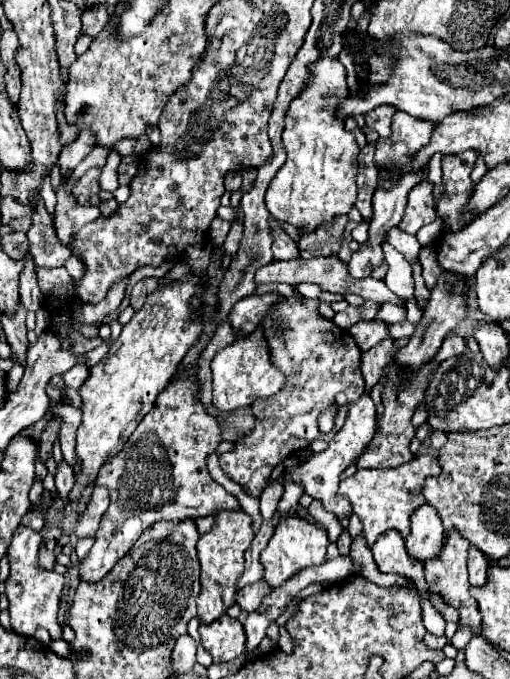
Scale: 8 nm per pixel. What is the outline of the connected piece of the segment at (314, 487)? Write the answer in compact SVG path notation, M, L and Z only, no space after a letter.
M362 393L362 397L348 405L348 415L346 415L346 421L342 425L342 429L334 435L334 439L328 443L328 449L322 451L322 453L316 453L316 455L310 455L308 461L296 465L296 467L288 467L280 481L284 483L286 479L288 481L296 481L296 483L302 483L306 493L320 499L324 503L324 509L334 513L336 517L342 517L342 515L352 515L352 507L350 507L350 501L344 499L344 497L338 497L338 483L340 483L340 473L360 455L360 451L370 443L370 439L374 437L376 433L376 405L370 397L370 393Z

